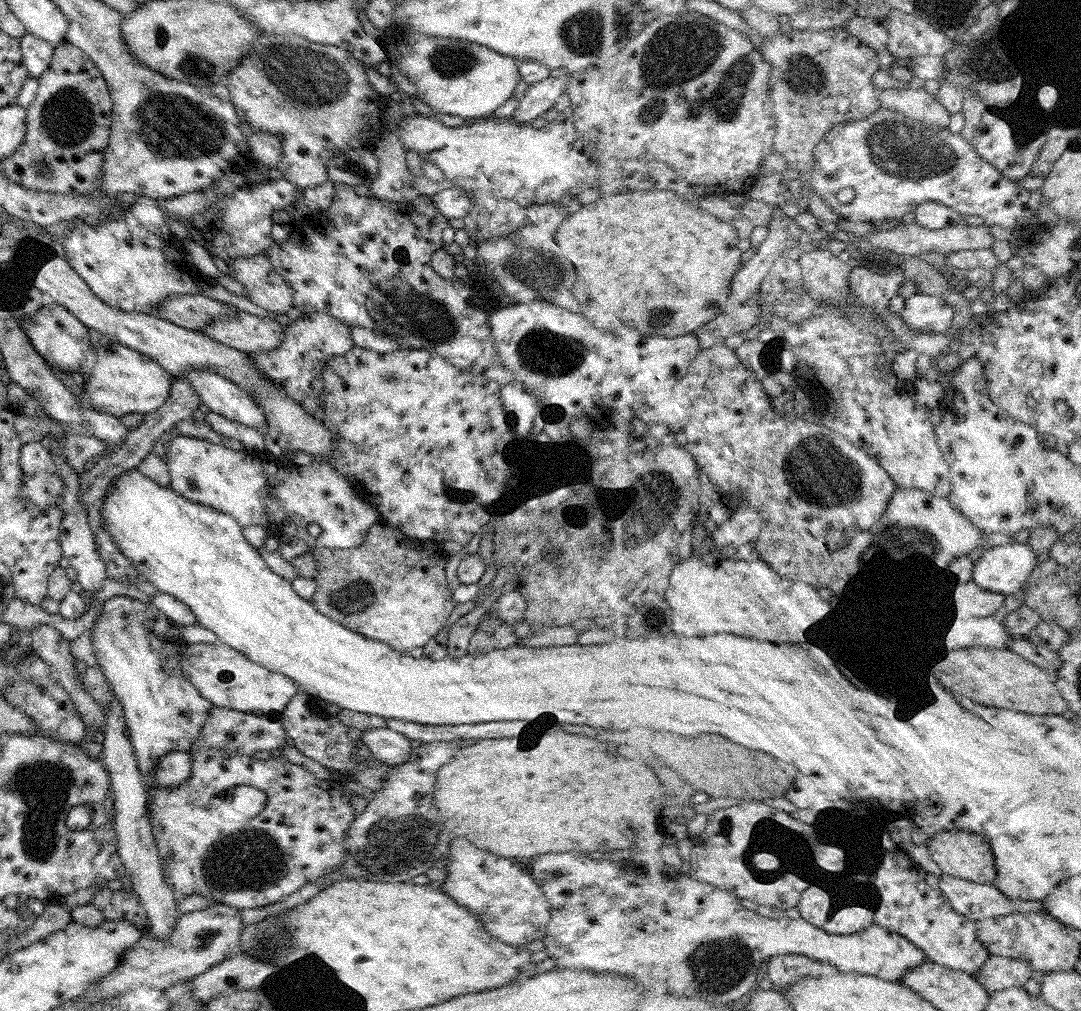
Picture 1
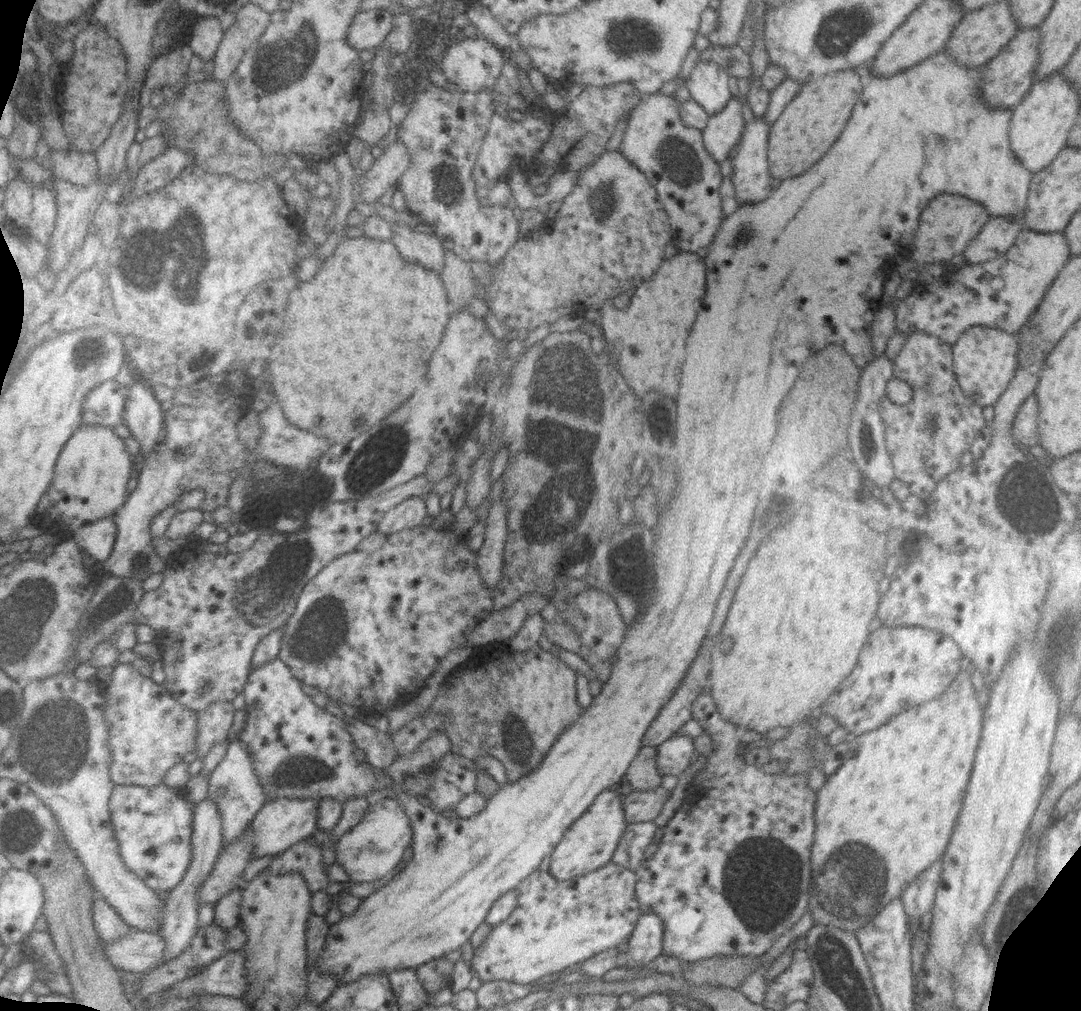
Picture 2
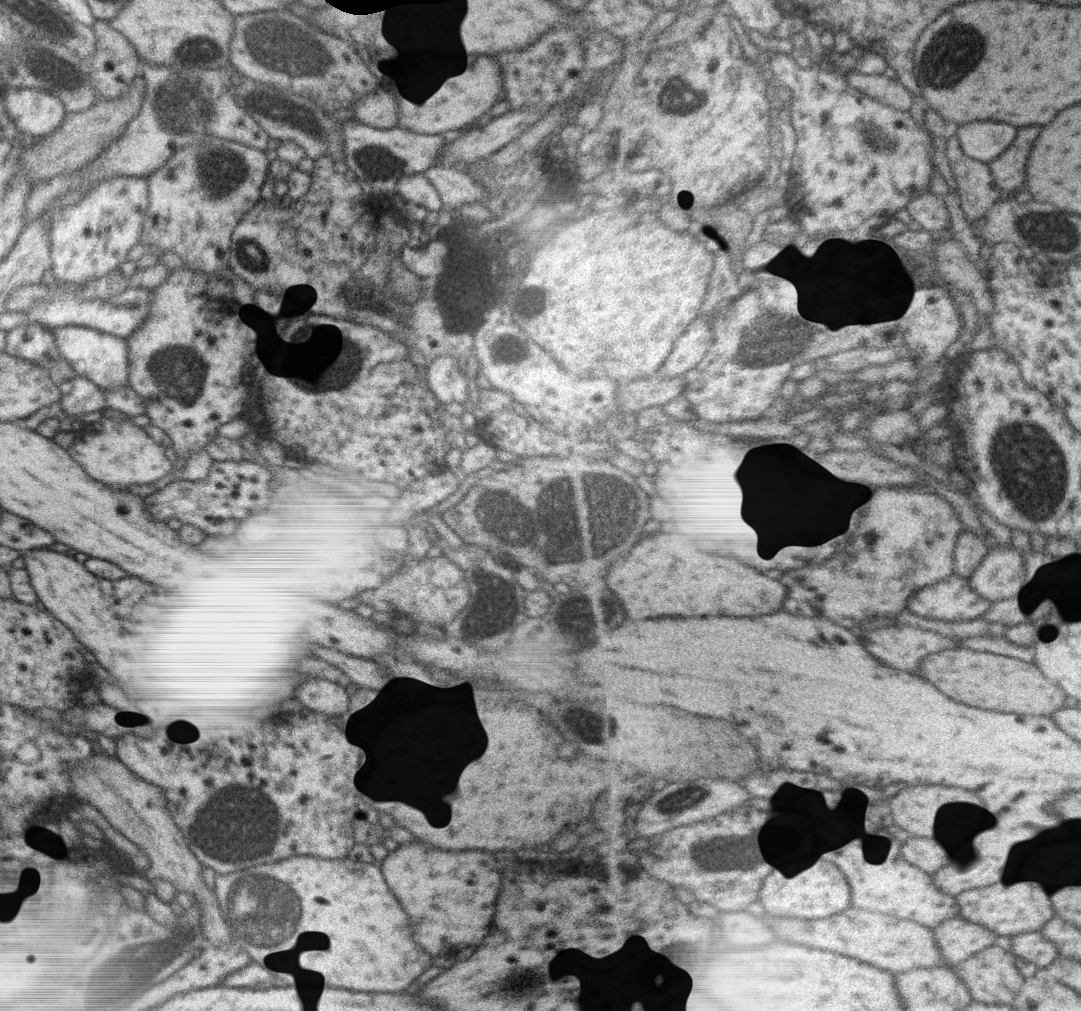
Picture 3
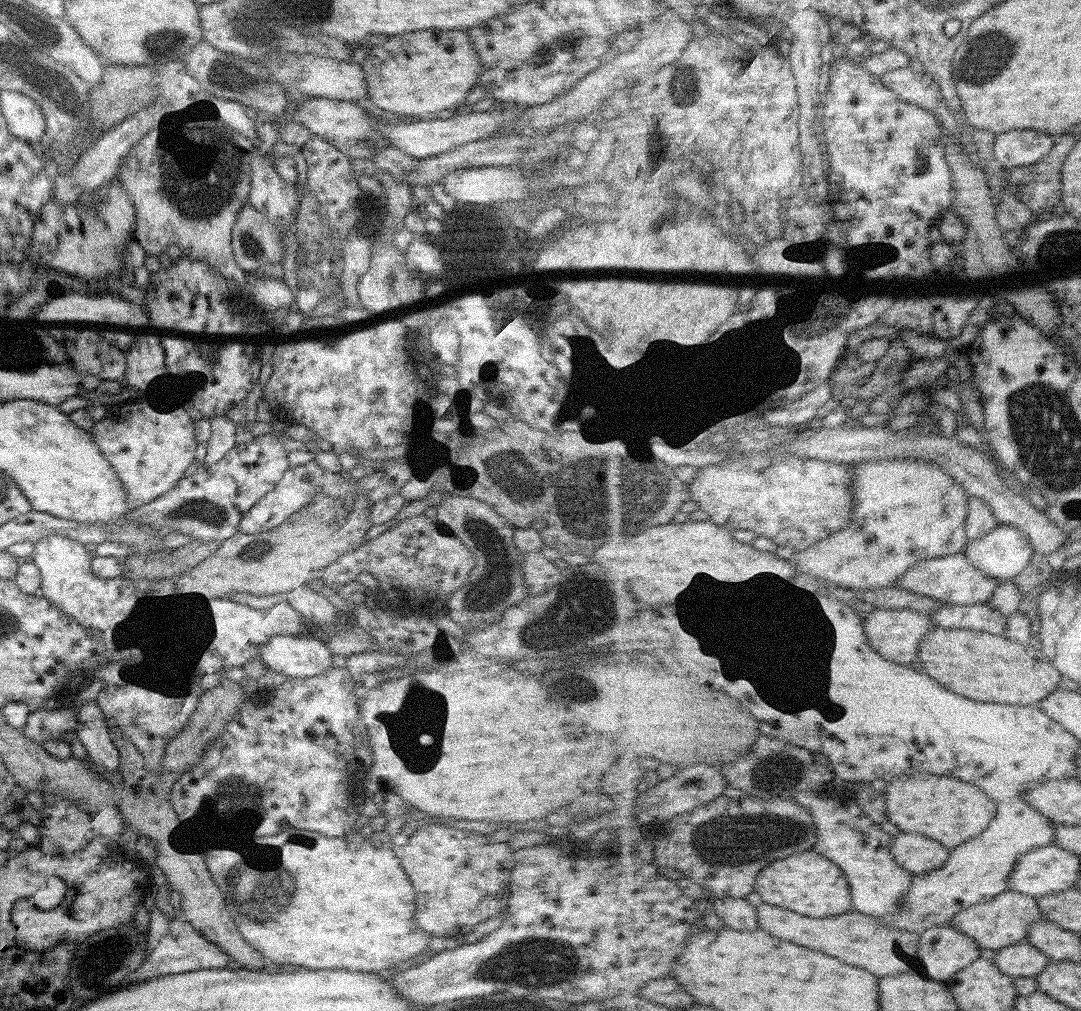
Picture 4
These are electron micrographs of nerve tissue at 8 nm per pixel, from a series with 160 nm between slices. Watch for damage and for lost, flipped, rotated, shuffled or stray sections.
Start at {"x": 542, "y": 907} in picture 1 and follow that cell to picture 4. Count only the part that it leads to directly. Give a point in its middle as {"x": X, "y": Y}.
{"x": 460, "y": 879}

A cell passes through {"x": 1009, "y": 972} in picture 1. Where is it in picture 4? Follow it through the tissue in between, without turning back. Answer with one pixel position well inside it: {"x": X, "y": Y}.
{"x": 944, "y": 952}

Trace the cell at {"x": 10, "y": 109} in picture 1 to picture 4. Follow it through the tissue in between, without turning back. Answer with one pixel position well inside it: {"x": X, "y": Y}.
{"x": 20, "y": 115}

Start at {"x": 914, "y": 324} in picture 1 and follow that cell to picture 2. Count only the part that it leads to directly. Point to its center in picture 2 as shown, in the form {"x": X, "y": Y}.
{"x": 473, "y": 64}

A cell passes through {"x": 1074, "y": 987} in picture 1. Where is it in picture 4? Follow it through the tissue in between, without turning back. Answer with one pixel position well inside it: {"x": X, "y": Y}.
{"x": 1022, "y": 960}

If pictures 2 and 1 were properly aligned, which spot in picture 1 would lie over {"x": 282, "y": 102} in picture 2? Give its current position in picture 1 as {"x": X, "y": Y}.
{"x": 849, "y": 153}

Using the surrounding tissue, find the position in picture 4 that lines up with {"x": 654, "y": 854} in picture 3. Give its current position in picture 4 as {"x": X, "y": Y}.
{"x": 665, "y": 837}

